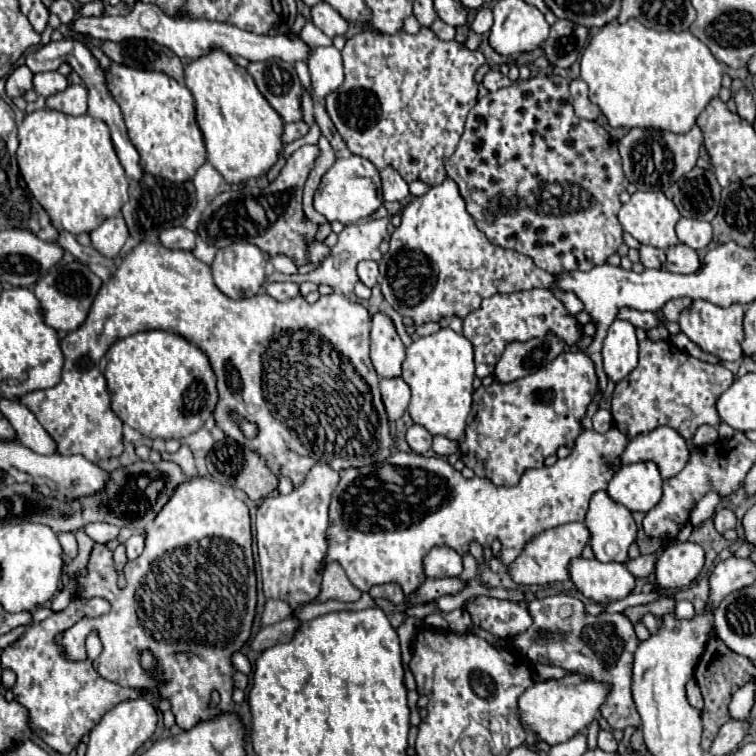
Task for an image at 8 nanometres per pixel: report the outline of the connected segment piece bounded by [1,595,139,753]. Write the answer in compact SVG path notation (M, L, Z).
M79 595L73 597L69 607L61 613L53 613L39 625L27 629L27 633L15 641L13 645L3 649L1 665L3 669L11 669L17 675L17 683L13 685L15 701L29 709L29 723L39 733L39 737L59 753L71 753L83 735L87 735L105 711L111 711L117 703L125 699L137 699L139 691L123 689L117 683L103 679L91 665L91 661L67 661L61 655L61 649L55 641L61 631L69 629L85 615L101 615L109 611L109 601L101 597L83 599Z

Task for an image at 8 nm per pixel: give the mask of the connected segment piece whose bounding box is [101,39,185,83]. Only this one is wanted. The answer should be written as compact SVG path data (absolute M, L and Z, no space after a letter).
M129 39L121 43L105 41L101 43L103 53L121 65L133 67L133 69L149 69L149 71L161 71L173 77L175 81L183 83L183 61L173 55L167 47L161 47L153 41L143 39Z

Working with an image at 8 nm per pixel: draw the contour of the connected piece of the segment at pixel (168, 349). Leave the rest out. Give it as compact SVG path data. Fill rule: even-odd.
M141 331L119 339L107 351L107 389L111 395L111 409L129 427L137 429L149 439L185 439L187 435L199 431L203 423L213 415L217 405L215 373L209 365L207 355L187 339L167 331Z

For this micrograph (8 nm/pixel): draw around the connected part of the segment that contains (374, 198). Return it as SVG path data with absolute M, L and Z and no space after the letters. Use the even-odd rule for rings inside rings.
M359 155L337 157L333 167L323 175L319 183L319 189L315 193L315 209L321 215L325 215L329 223L339 221L343 225L351 225L351 223L357 223L359 219L371 217L383 205L379 191L381 191L379 169L371 161Z

